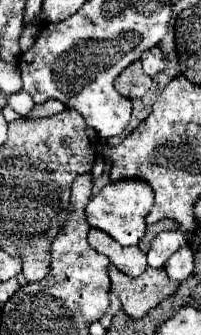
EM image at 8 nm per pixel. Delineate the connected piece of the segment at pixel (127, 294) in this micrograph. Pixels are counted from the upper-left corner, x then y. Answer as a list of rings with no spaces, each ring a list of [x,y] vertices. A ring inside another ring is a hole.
[[[109,265],[109,279],[111,291],[119,297],[123,311],[133,319],[143,317],[179,287],[179,281],[169,279],[163,267],[147,267],[139,277],[129,277],[123,275],[115,265]]]

